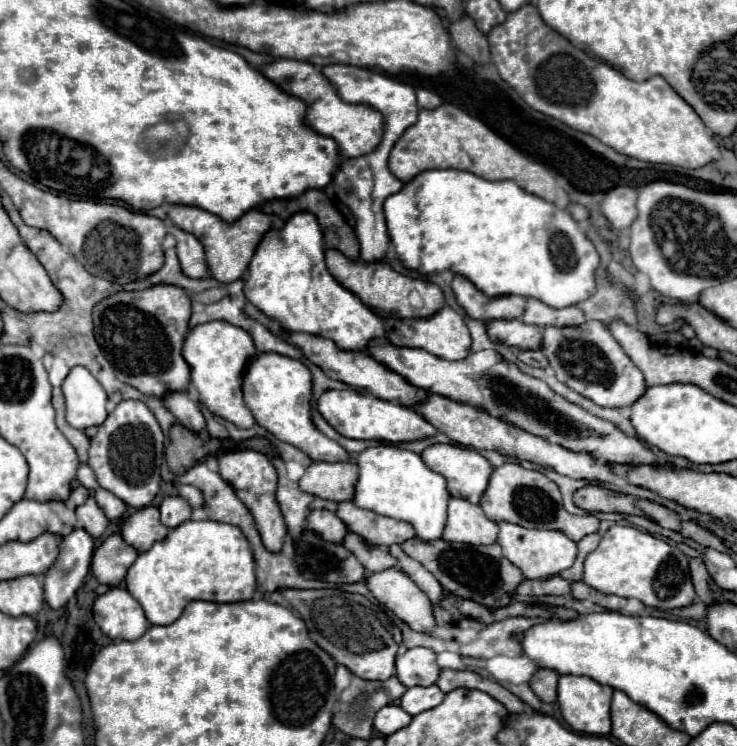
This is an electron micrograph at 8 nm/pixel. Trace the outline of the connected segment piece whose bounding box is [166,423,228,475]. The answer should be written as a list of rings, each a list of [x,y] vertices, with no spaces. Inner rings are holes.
[[[176,423],[170,429],[170,443],[166,447],[166,463],[174,475],[182,475],[196,463],[204,461],[208,455],[218,455],[227,451],[228,439],[212,439],[188,431],[184,425]]]

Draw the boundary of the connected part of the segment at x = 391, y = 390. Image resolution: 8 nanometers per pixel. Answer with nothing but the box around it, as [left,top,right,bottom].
[286,333,426,407]

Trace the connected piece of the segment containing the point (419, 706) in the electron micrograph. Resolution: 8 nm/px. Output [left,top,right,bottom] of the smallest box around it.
[400,685,444,715]

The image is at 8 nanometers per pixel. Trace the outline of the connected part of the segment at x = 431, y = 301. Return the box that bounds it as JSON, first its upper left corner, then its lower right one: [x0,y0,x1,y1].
[326,249,444,319]

